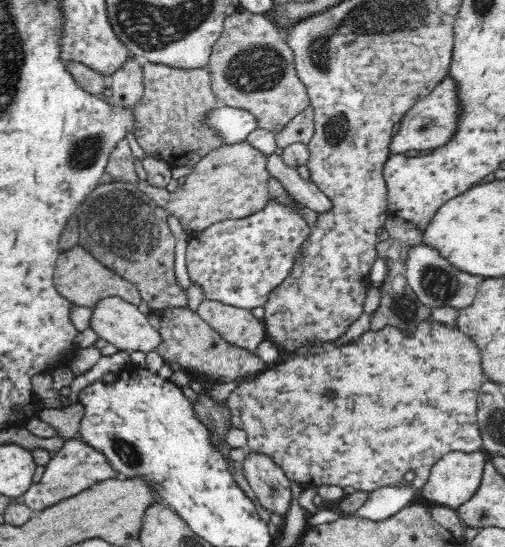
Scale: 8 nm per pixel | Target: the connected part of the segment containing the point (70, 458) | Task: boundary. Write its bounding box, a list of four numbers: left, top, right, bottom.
[21,432,119,513]

